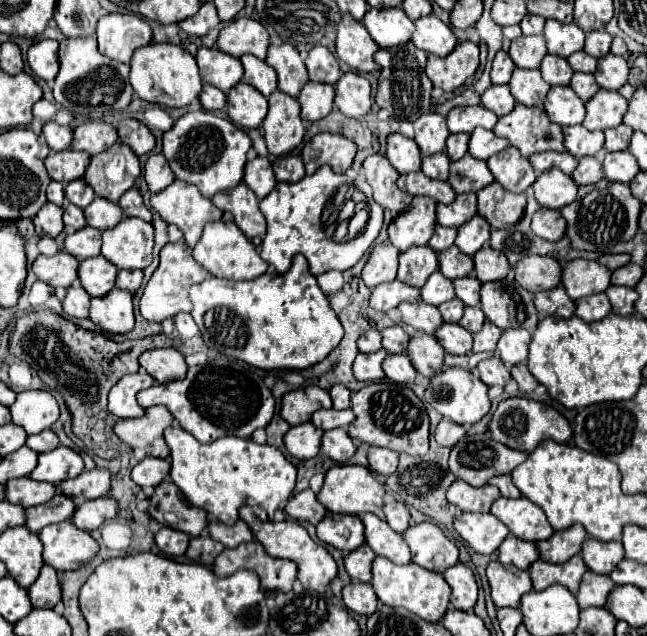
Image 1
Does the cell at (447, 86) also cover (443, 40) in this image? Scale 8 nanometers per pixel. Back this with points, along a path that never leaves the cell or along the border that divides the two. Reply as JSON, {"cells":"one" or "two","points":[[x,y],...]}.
{"cells":"two","points":[[427,55],[436,55],[439,57],[448,56],[448,54],[450,54],[450,52],[452,52],[452,50],[454,50],[454,48],[459,43]]}

